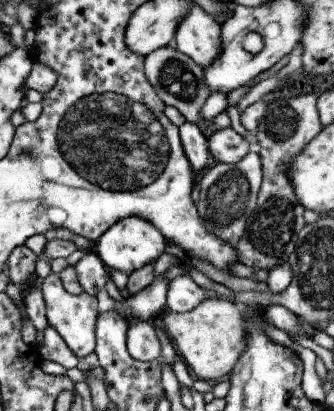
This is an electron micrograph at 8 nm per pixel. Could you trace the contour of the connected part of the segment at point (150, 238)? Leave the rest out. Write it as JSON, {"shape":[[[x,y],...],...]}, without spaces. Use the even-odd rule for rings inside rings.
{"shape":[[[139,216],[126,217],[117,220],[96,241],[94,252],[108,268],[118,269],[125,273],[138,270],[150,261],[156,262],[164,252],[165,236],[149,220]]]}

